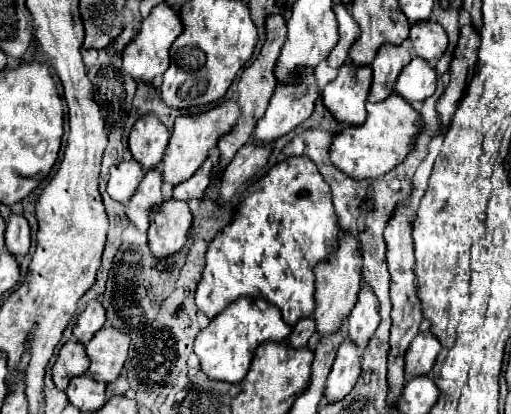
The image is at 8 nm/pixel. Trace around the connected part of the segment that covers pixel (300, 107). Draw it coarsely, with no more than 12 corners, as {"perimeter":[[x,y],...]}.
{"perimeter":[[312,68],[278,84],[256,124],[256,142],[288,134],[320,96]]}

